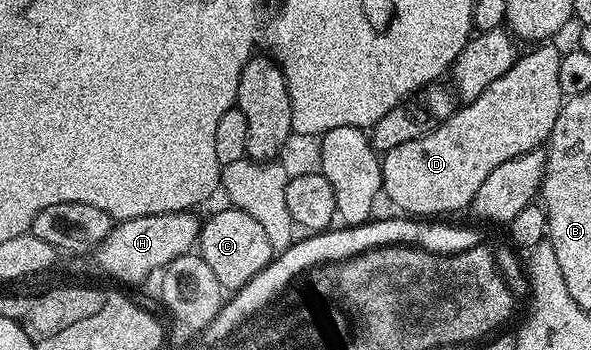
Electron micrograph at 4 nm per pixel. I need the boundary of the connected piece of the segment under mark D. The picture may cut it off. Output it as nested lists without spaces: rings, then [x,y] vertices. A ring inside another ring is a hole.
[[[542,43],[537,47],[531,48],[534,49],[531,53],[523,52],[521,56],[519,56],[518,62],[515,63],[512,67],[508,67],[508,71],[504,71],[504,75],[500,75],[500,79],[496,79],[496,83],[492,83],[492,87],[488,87],[488,91],[484,91],[484,95],[480,95],[476,99],[472,99],[471,101],[465,102],[454,114],[449,117],[444,124],[440,127],[436,127],[436,131],[432,131],[428,135],[424,135],[421,139],[412,139],[412,143],[404,143],[401,147],[392,147],[392,151],[388,151],[382,158],[382,193],[384,194],[385,200],[386,197],[391,201],[392,204],[395,205],[395,210],[401,211],[403,214],[409,215],[415,219],[438,219],[443,215],[450,215],[446,213],[458,213],[463,209],[463,211],[469,210],[470,204],[472,203],[472,199],[476,195],[476,191],[480,191],[480,183],[484,183],[484,179],[488,179],[488,175],[492,175],[492,171],[496,171],[496,167],[500,167],[500,163],[508,163],[508,159],[516,159],[520,155],[524,155],[525,153],[530,153],[533,149],[537,149],[539,147],[545,146],[550,139],[550,132],[552,131],[552,127],[556,123],[556,119],[560,115],[560,111],[562,110],[563,103],[563,95],[560,91],[560,59],[562,58],[563,50],[561,48],[557,49],[554,46],[554,43]]]

